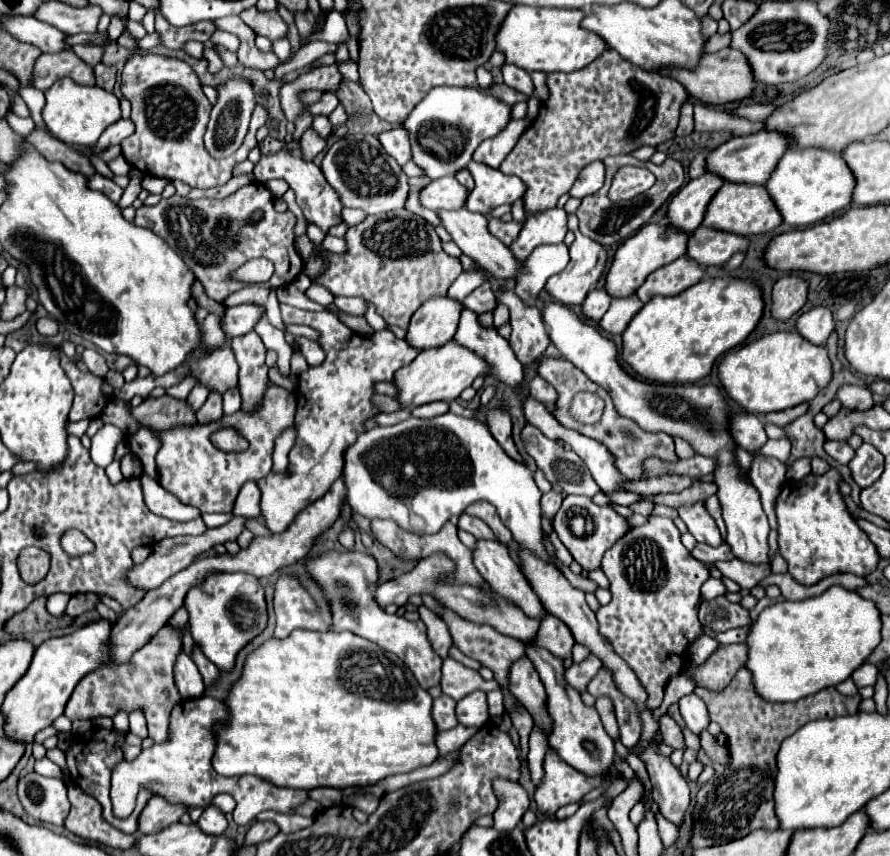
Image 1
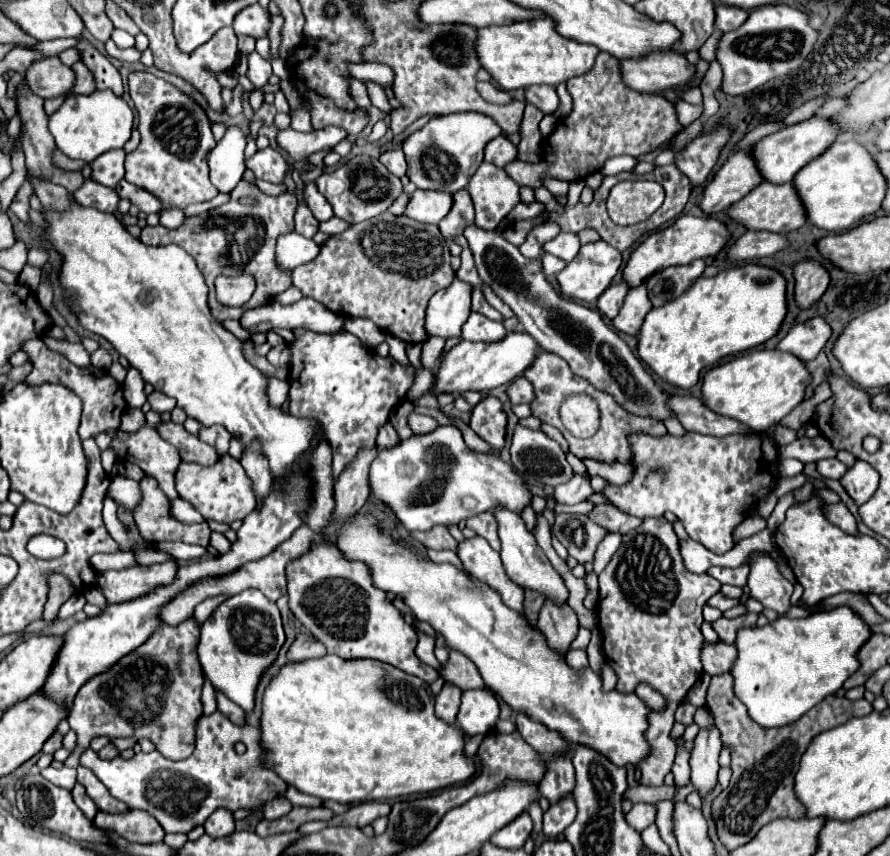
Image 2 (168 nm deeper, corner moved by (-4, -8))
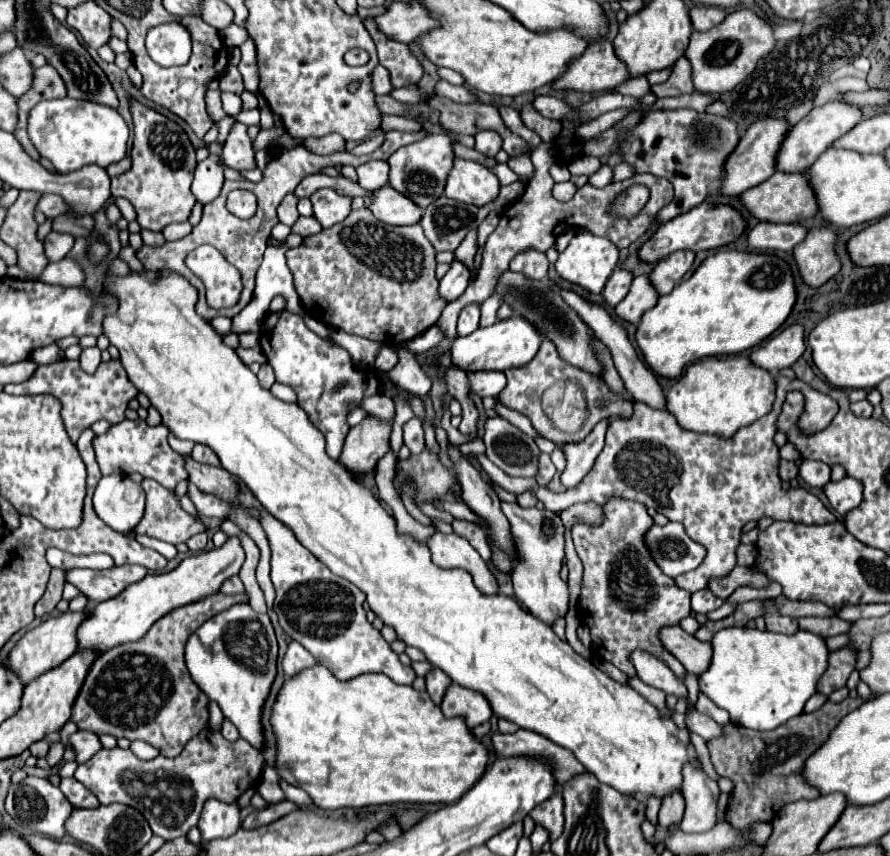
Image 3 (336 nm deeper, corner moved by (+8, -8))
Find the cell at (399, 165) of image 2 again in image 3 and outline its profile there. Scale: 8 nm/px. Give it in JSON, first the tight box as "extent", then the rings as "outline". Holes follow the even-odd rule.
{"extent":[356,160,388,190],"outline":[[[370,160],[362,166],[356,168],[358,172],[358,184],[364,188],[364,190],[378,190],[382,186],[388,184],[388,162],[384,160]]]}

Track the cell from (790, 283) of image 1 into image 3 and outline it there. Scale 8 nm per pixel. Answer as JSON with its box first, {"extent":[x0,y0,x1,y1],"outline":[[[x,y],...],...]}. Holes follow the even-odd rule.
{"extent":[794,228,840,288],"outline":[[[812,228],[794,248],[794,260],[806,286],[820,288],[840,270],[840,260],[834,254],[834,240],[836,232],[832,228]]]}

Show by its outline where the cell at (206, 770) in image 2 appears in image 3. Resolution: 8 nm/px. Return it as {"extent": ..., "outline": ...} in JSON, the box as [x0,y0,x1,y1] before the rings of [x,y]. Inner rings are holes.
{"extent":[74,724,266,840],"outline":[[[206,724],[206,728],[194,736],[176,758],[156,756],[152,760],[140,760],[132,750],[122,750],[118,746],[112,750],[102,748],[96,756],[78,766],[74,778],[82,782],[100,804],[118,802],[132,806],[148,820],[156,836],[174,840],[186,836],[188,830],[196,826],[206,800],[216,798],[232,804],[246,790],[258,788],[264,768],[266,760],[258,748],[244,738],[228,742],[218,730],[212,730]]]}

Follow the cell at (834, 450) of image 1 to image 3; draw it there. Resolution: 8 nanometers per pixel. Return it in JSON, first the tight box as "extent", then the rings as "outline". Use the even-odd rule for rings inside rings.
{"extent":[800,460,830,488],"outline":[[[802,460],[800,462],[800,478],[808,486],[822,488],[824,484],[830,482],[830,466],[824,462],[816,462],[816,460]]]}

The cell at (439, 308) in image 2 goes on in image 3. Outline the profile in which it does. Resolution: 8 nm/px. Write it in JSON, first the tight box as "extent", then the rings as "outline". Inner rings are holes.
{"extent":[438,260,470,302],"outline":[[[454,260],[454,262],[452,262],[452,268],[450,268],[450,270],[446,272],[446,276],[440,280],[438,294],[440,294],[440,298],[444,298],[446,302],[454,302],[454,300],[458,300],[458,298],[464,294],[468,282],[470,282],[470,272],[468,272],[468,268],[466,268],[462,262]]]}

